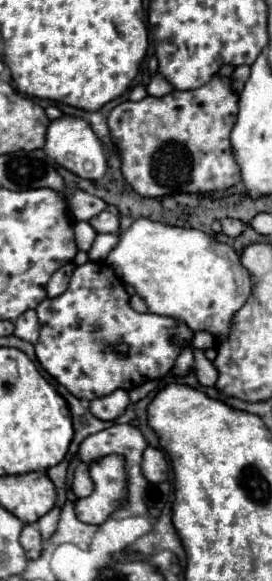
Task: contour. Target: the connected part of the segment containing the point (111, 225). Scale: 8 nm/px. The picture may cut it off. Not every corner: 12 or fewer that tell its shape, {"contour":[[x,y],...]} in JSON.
{"contour":[[103,211],[91,219],[97,233],[117,233],[119,217]]}

